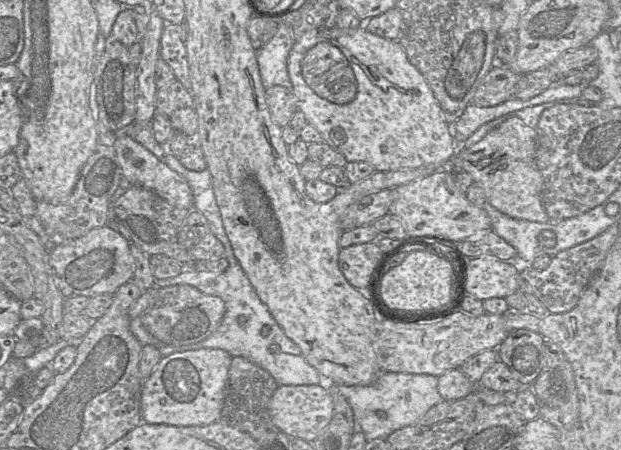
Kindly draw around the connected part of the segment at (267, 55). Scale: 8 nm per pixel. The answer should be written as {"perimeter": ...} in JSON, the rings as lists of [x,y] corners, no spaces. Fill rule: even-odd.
{"perimeter":[[[280,21],[276,34],[268,43],[257,49],[260,78],[265,89],[283,86],[292,91],[287,62],[293,44],[292,28]]]}

